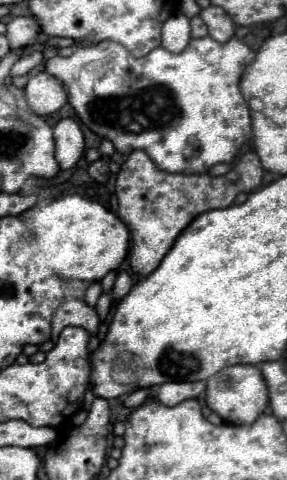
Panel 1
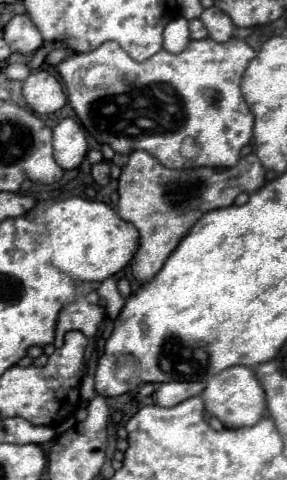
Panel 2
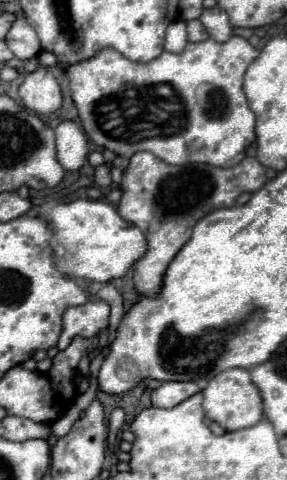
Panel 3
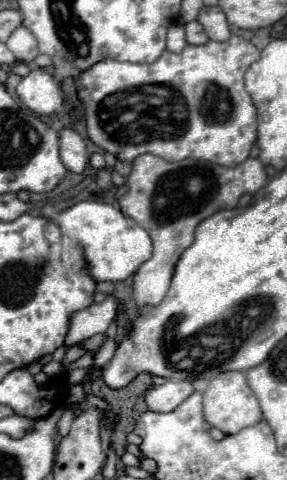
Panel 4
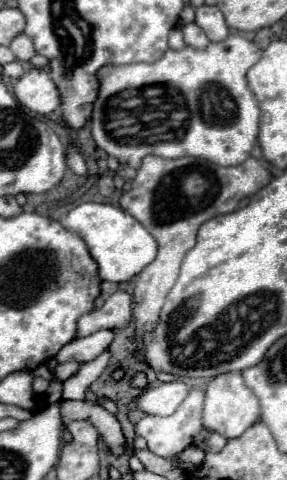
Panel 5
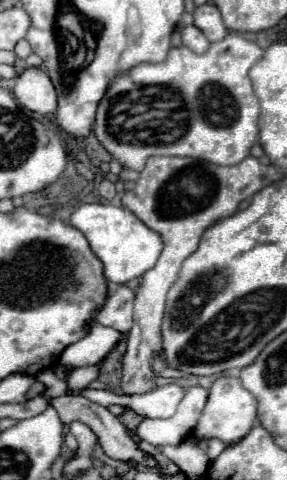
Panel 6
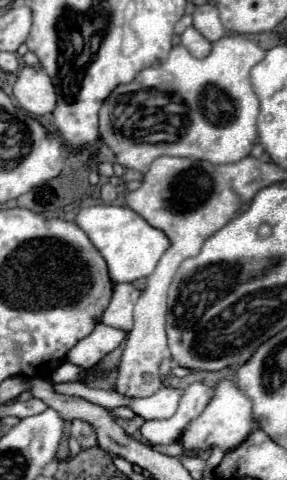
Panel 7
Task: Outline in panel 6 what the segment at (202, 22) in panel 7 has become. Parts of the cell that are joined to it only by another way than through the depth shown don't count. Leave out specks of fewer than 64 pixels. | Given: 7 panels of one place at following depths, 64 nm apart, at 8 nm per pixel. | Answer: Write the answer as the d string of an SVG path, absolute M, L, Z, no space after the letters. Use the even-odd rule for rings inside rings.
M204 4L194 10L194 26L198 26L210 42L218 42L228 34L228 28L224 28L222 16L220 16L220 10L214 4Z

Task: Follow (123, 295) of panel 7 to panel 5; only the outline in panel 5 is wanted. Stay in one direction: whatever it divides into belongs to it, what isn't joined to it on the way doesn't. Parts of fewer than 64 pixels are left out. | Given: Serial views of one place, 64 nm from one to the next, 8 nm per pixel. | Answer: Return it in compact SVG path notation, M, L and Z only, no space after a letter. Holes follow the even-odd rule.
M114 292L106 298L106 302L100 308L94 308L92 312L78 318L76 338L90 336L98 330L114 330L124 328L130 322L130 304L132 298L126 292Z

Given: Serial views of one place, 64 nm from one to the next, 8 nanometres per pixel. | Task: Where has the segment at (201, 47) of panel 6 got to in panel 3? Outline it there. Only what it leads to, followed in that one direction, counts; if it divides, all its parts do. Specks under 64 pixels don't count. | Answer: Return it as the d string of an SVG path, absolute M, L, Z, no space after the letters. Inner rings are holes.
M190 20L188 22L188 40L190 42L202 42L206 38L208 38L208 34L206 34L204 26L200 24L200 20Z

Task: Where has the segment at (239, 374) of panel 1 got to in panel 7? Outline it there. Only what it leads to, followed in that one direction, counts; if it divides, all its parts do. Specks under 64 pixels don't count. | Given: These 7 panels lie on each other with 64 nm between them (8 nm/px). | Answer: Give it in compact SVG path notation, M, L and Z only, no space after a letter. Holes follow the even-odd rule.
M220 380L212 392L212 400L204 408L204 412L188 424L188 428L180 436L180 444L188 452L198 452L202 448L220 446L224 452L236 448L246 440L246 436L252 432L254 418L252 418L252 400L240 392L234 380Z

